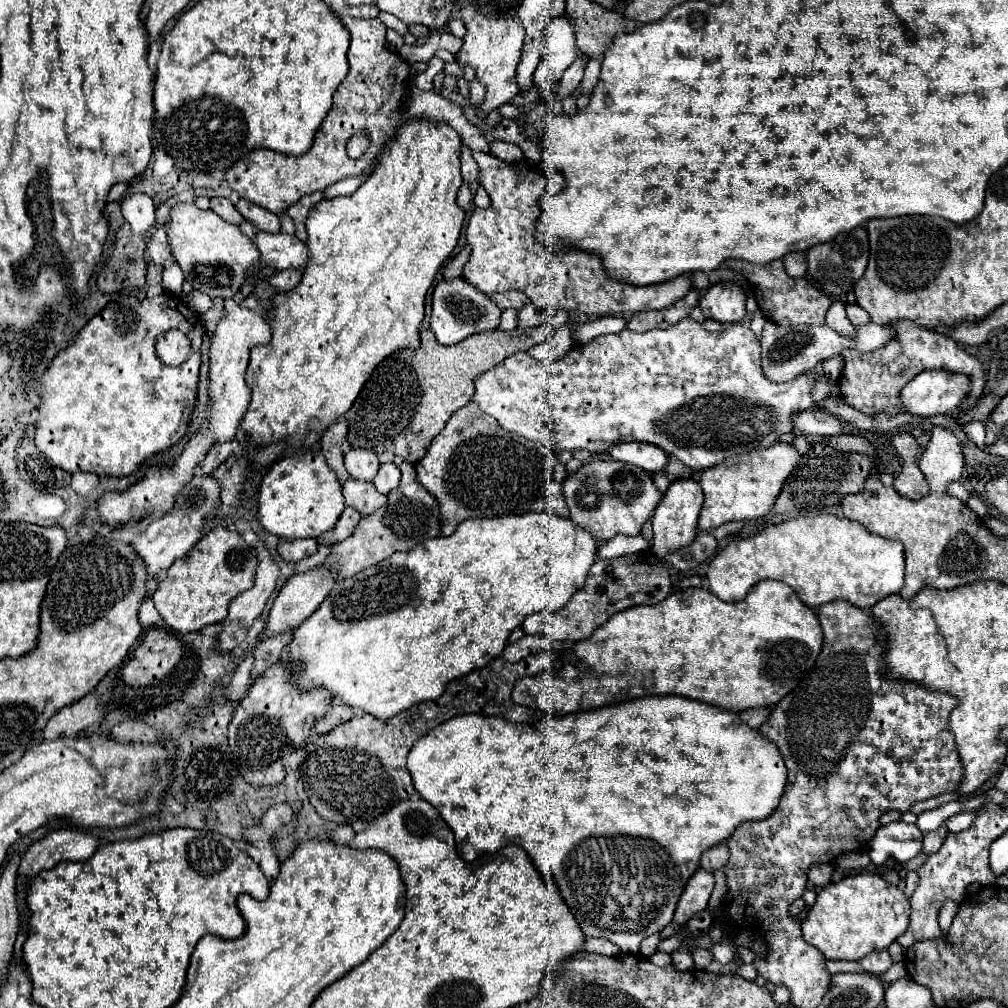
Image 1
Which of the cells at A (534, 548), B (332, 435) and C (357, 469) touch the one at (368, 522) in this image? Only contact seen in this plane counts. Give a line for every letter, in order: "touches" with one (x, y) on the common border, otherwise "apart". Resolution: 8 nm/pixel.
A: touches (387, 557)
B: apart
C: apart

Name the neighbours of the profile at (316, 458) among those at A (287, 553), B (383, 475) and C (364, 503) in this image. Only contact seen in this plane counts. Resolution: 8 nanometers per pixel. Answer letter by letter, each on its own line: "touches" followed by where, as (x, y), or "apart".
A: touches (298, 537)
B: apart
C: touches (343, 494)

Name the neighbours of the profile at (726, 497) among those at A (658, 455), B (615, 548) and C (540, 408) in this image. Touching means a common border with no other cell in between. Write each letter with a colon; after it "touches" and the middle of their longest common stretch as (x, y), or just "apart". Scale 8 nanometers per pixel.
A: apart
B: apart
C: touches (741, 454)

